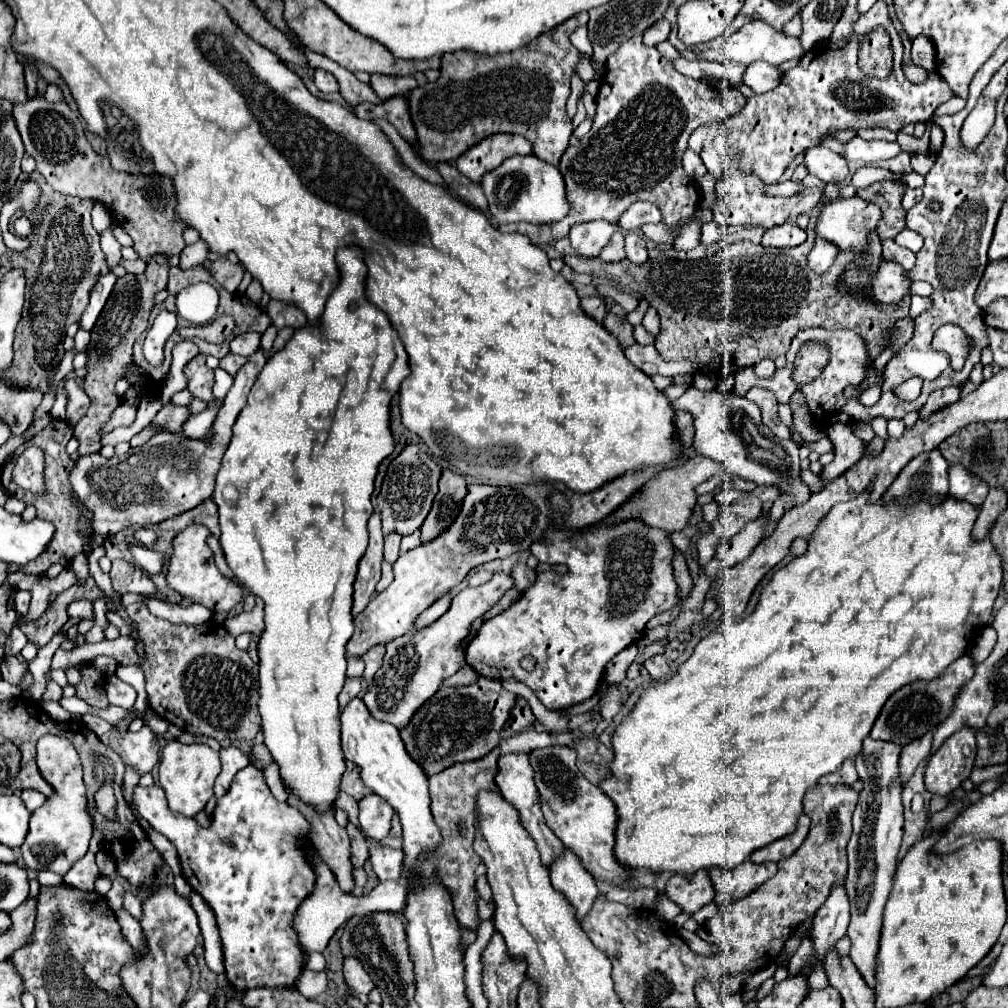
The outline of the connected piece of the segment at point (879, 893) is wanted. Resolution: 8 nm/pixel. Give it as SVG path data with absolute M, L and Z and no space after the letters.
M863 740L863 750L855 758L859 780L863 788L859 790L859 802L853 812L853 834L847 846L849 852L849 874L845 880L845 890L851 902L851 924L847 936L851 940L851 960L865 976L871 986L871 968L875 968L875 956L879 952L879 928L883 908L891 890L891 880L897 868L897 852L903 836L903 782L899 774L899 754L901 744Z

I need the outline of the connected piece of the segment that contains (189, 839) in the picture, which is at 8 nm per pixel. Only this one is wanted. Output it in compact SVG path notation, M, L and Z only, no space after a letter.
M251 764L243 768L239 776L235 776L227 796L217 800L209 828L199 826L193 818L173 812L167 806L167 798L163 796L161 786L137 786L133 802L137 804L139 814L153 826L153 830L163 834L177 848L185 880L205 898L209 908L215 912L229 984L239 992L251 988L293 990L305 966L305 952L295 934L293 918L301 902L313 892L317 878L309 862L311 824L305 820L305 816L297 808L291 808L287 802L277 802L263 778L263 772Z

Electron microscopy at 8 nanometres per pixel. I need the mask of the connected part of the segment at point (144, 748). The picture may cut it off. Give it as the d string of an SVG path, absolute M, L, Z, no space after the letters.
M143 726L139 732L107 732L101 736L109 748L113 748L125 766L131 766L139 776L151 772L159 762L159 744L157 734Z

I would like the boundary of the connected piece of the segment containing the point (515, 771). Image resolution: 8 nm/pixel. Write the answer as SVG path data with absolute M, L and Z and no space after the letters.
M513 752L513 754L503 754L499 756L499 772L497 772L497 788L501 792L503 798L507 798L521 814L521 822L523 826L527 828L527 832L531 834L531 838L535 840L537 848L539 848L539 854L541 854L541 860L545 866L551 864L551 860L555 856L561 854L563 850L563 844L559 844L559 838L551 832L551 828L547 828L545 820L543 820L543 812L541 812L541 806L539 806L539 792L537 792L537 786L535 786L535 770L529 762L529 754L523 754L523 752Z

